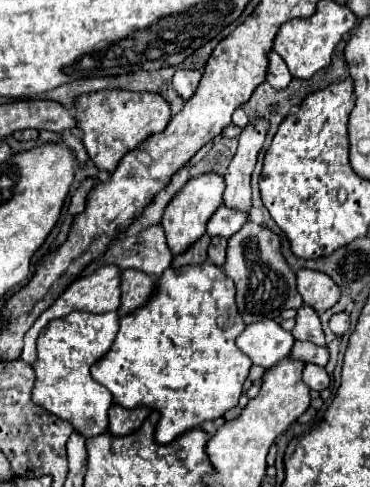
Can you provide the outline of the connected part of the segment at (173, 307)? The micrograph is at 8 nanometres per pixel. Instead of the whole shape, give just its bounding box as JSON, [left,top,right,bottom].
[92,261,252,445]

